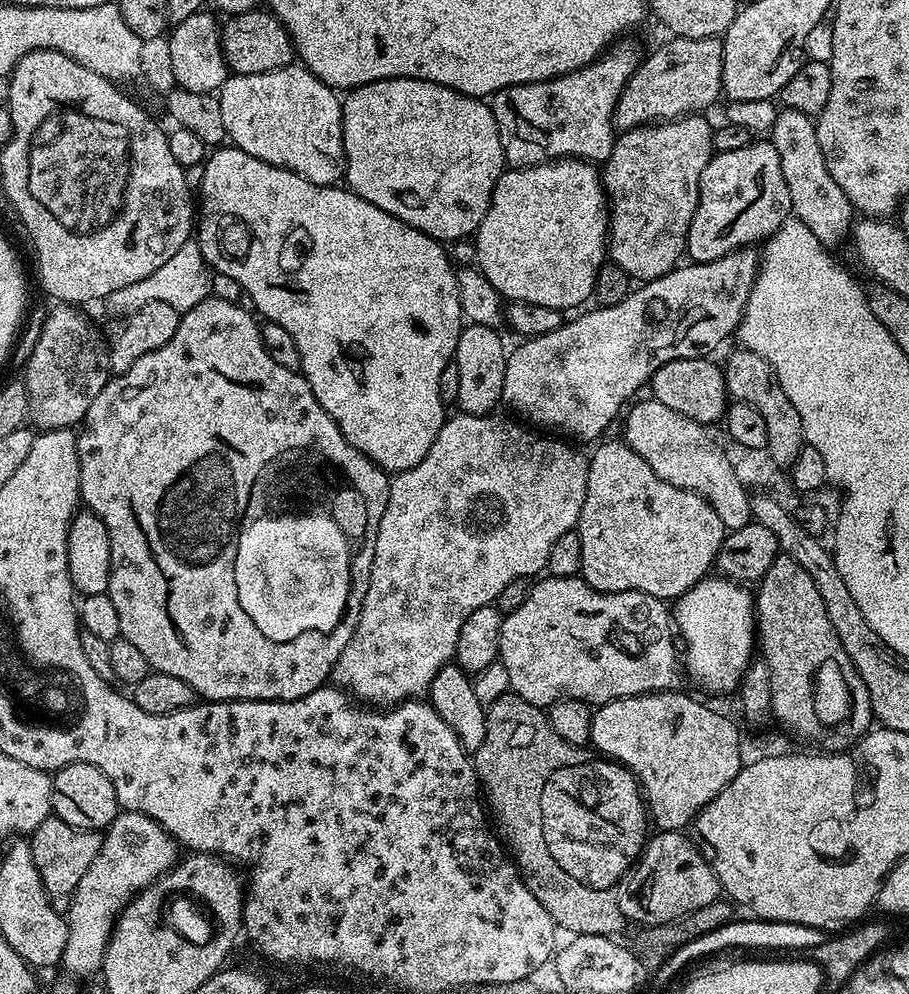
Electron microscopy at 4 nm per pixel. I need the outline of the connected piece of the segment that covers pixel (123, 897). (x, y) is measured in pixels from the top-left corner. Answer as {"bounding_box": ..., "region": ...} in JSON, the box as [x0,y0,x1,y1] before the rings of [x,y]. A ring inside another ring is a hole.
{"bounding_box":[62,811,178,976],"region":[[[121,811],[112,819],[103,837],[98,858],[82,874],[82,882],[78,882],[78,890],[74,890],[66,909],[68,933],[62,968],[72,976],[101,971],[104,952],[120,912],[141,889],[166,875],[178,862],[177,841],[159,822],[144,814]]]}

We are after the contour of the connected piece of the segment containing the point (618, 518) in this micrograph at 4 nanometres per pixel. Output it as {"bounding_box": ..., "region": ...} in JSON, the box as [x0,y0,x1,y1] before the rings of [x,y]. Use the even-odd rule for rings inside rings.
{"bounding_box":[578,439,726,602],"region":[[[623,439],[607,440],[597,443],[593,447],[597,448],[588,456],[588,485],[586,486],[586,498],[582,502],[582,514],[578,525],[580,541],[582,542],[580,576],[591,588],[599,592],[641,592],[665,602],[675,601],[682,594],[686,594],[686,590],[693,588],[697,582],[705,579],[713,571],[716,555],[719,554],[726,535],[722,518],[718,518],[718,514],[714,514],[714,506],[710,506],[710,502],[706,502],[706,498],[702,498],[697,492],[682,490],[678,486],[670,486],[670,482],[660,480],[658,474],[654,474],[654,470],[650,470],[648,463],[638,454],[634,454],[634,450],[629,444],[625,444]]]}

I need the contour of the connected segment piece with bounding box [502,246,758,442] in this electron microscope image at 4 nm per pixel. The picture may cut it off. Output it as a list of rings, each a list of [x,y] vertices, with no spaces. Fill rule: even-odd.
[[[752,246],[739,248],[709,264],[684,262],[662,278],[641,283],[614,306],[596,306],[593,312],[581,311],[576,314],[581,316],[565,319],[560,327],[550,330],[550,334],[525,339],[513,352],[511,349],[507,353],[506,378],[502,382],[503,403],[508,403],[517,412],[515,415],[533,429],[559,434],[573,441],[599,441],[611,426],[612,419],[625,411],[626,405],[637,395],[635,392],[643,384],[645,387],[661,366],[675,360],[707,357],[708,348],[722,343],[739,329],[750,290],[756,281],[757,267],[758,252]]]

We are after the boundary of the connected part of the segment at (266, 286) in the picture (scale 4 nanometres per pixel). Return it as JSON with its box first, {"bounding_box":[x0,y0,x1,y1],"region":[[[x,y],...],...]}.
{"bounding_box":[198,146,464,474],"region":[[[220,146],[213,152],[216,153],[213,156],[211,153],[202,165],[204,177],[200,180],[200,188],[198,184],[198,243],[209,269],[216,274],[221,272],[226,279],[240,284],[241,290],[252,299],[251,307],[264,320],[278,322],[278,326],[283,326],[290,338],[294,338],[300,355],[300,372],[314,398],[318,398],[322,410],[326,410],[326,414],[334,418],[338,430],[342,430],[346,442],[353,444],[389,474],[418,466],[418,462],[426,458],[430,446],[434,446],[434,438],[438,438],[438,430],[446,419],[446,405],[440,396],[440,379],[442,370],[453,363],[464,314],[458,298],[456,268],[448,261],[448,252],[444,249],[447,247],[433,236],[386,214],[386,210],[366,202],[347,187],[315,184],[290,170],[270,166],[235,146]]]}

